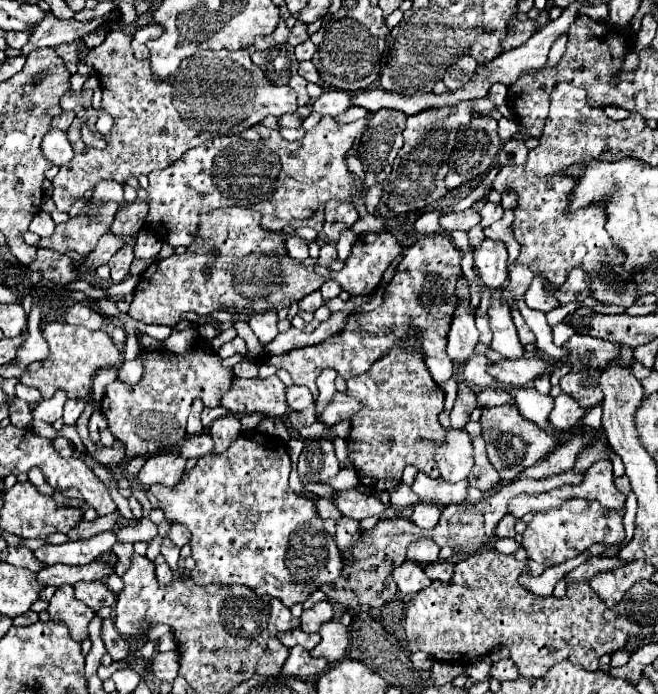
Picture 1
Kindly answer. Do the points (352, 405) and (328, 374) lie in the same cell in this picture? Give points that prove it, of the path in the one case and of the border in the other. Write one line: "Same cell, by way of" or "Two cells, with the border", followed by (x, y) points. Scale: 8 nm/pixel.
Two cells, with the border (317, 414), (323, 411), (323, 409), (326, 407), (326, 404), (329, 404), (329, 401), (331, 401), (332, 396), (336, 392)

